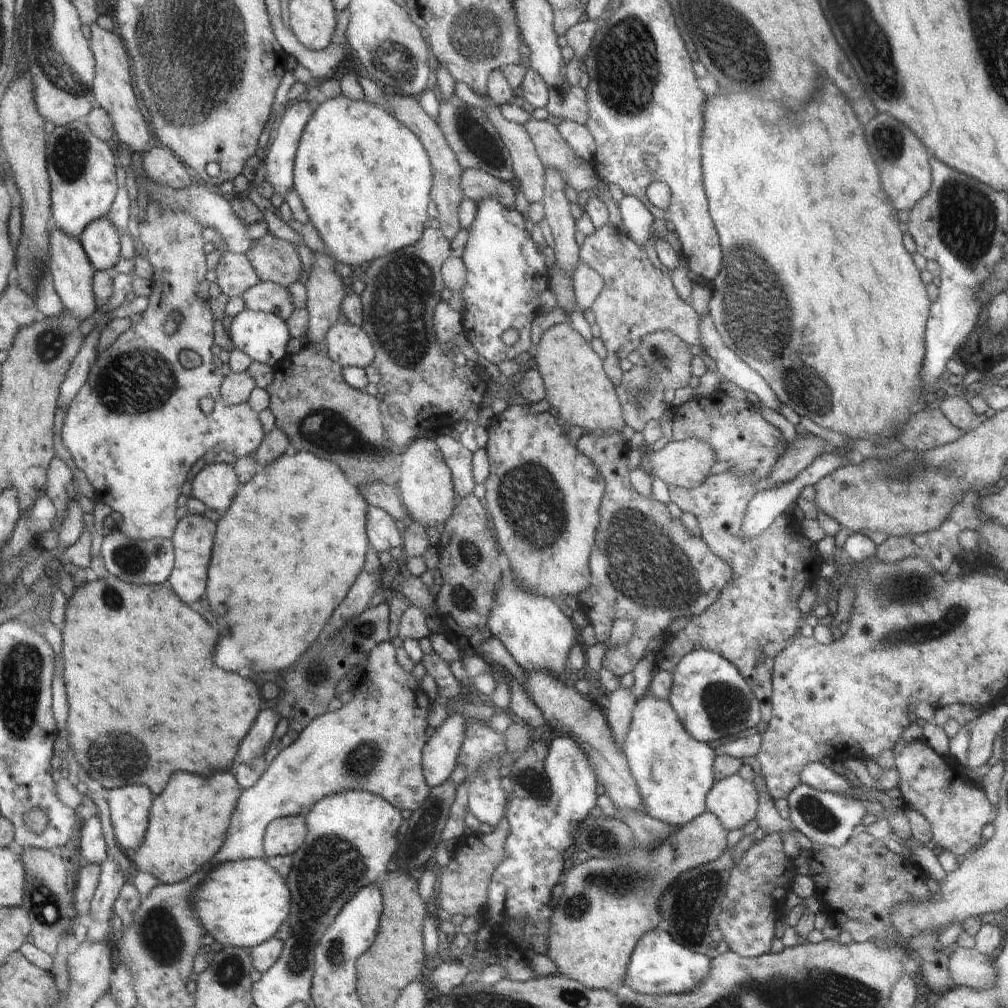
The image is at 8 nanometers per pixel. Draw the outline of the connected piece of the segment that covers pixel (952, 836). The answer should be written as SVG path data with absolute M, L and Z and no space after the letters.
M923 738L913 742L899 740L892 752L899 774L901 797L928 821L935 850L947 849L957 857L966 854L970 848L985 844L982 842L982 828L994 824L996 806L990 804L976 784L966 780L964 766L952 756L939 756Z

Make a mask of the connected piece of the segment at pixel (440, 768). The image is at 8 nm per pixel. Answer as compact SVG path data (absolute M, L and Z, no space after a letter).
M451 713L424 746L424 775L430 787L447 782L457 767L468 721L462 714Z

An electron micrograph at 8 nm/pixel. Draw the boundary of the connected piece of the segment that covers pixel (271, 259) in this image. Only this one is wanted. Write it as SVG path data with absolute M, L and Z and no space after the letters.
M271 233L255 240L245 256L259 281L275 283L283 288L299 281L303 271L296 246Z

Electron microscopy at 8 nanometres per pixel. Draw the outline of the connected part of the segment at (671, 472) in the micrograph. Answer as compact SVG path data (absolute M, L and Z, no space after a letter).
M676 439L658 452L644 458L643 464L648 468L652 478L657 477L668 486L675 485L684 489L703 485L709 477L710 469L718 462L715 451L708 446L708 443L694 439Z

